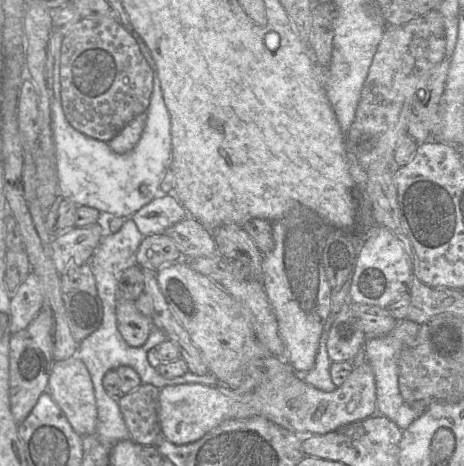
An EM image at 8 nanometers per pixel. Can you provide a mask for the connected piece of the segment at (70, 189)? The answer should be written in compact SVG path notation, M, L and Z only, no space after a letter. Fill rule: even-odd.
M52 28L51 52L54 57L54 96L51 108L51 126L54 134L55 156L59 194L71 199L78 206L88 206L98 209L104 218L111 216L127 217L134 215L142 207L150 203L165 177L167 169L172 166L173 144L171 134L171 117L164 102L157 70L152 70L153 90L147 109L147 121L137 145L125 154L114 152L107 142L89 137L76 130L67 120L60 94L60 59L64 36L58 29ZM147 185L146 194L140 192L140 186Z

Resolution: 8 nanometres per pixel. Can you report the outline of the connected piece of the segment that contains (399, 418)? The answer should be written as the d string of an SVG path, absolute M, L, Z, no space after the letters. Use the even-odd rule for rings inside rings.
M406 319L397 321L395 327L388 334L380 337L367 337L364 349L367 356L367 362L372 367L377 399L377 413L386 417L402 431L406 430L409 425L420 417L424 410L414 409L409 406L402 398L398 388L398 359L403 348L413 344L420 325Z

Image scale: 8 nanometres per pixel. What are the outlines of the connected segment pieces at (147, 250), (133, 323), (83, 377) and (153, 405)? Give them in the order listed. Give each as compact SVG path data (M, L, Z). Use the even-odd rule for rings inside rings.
M166 234L145 236L137 251L136 260L142 269L158 271L180 261L183 254L175 241Z
M118 300L116 319L118 330L128 345L140 347L146 342L153 323L136 308L135 301Z
M77 355L66 360L53 362L47 392L63 411L77 434L83 437L95 432L97 406L94 387L87 367Z
M142 383L135 390L117 398L131 440L139 445L156 446L162 436L159 426L159 393L159 388Z

